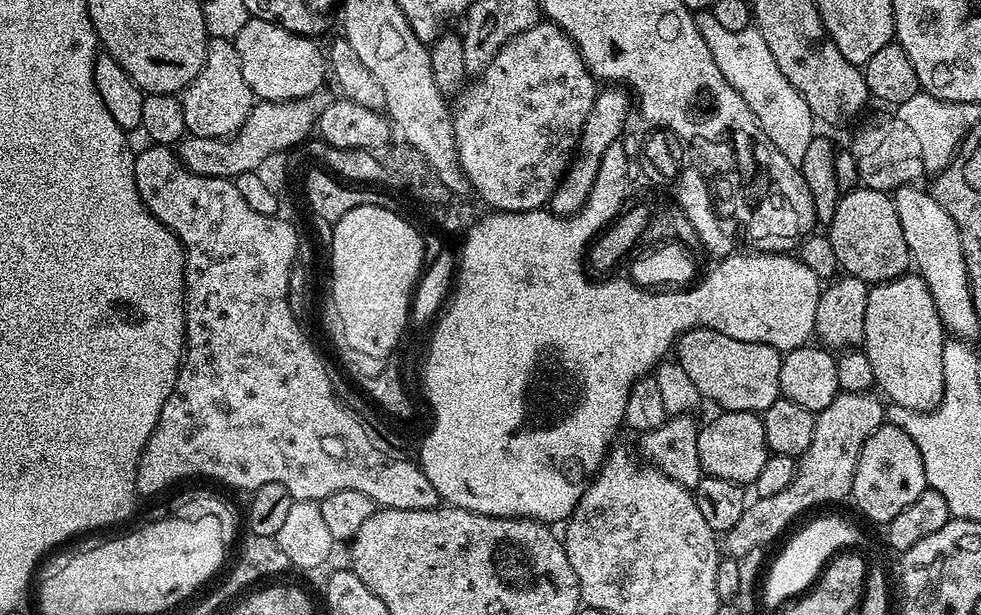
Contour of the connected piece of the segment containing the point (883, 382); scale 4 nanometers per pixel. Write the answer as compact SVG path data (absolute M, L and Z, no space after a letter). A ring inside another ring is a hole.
M905 274L888 280L884 284L869 287L862 351L866 354L866 358L870 358L870 367L874 369L876 388L892 404L902 406L911 412L933 412L942 402L944 393L942 350L945 339L946 329L934 306L934 298L919 274Z

